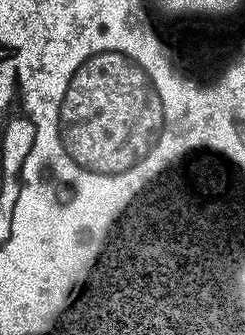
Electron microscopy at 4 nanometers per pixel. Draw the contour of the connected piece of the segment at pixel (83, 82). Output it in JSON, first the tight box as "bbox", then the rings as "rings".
{"bbox":[54,47,166,179],"rings":[[[118,47],[90,51],[90,55],[70,71],[70,79],[66,79],[66,87],[62,87],[62,96],[64,99],[58,99],[58,115],[54,115],[54,135],[58,135],[62,155],[66,155],[78,171],[86,171],[86,175],[122,179],[122,175],[138,171],[138,167],[158,151],[158,143],[162,143],[162,135],[166,135],[166,103],[162,103],[162,91],[158,91],[150,67],[146,67],[142,59],[134,59],[130,51],[118,51]]]}

